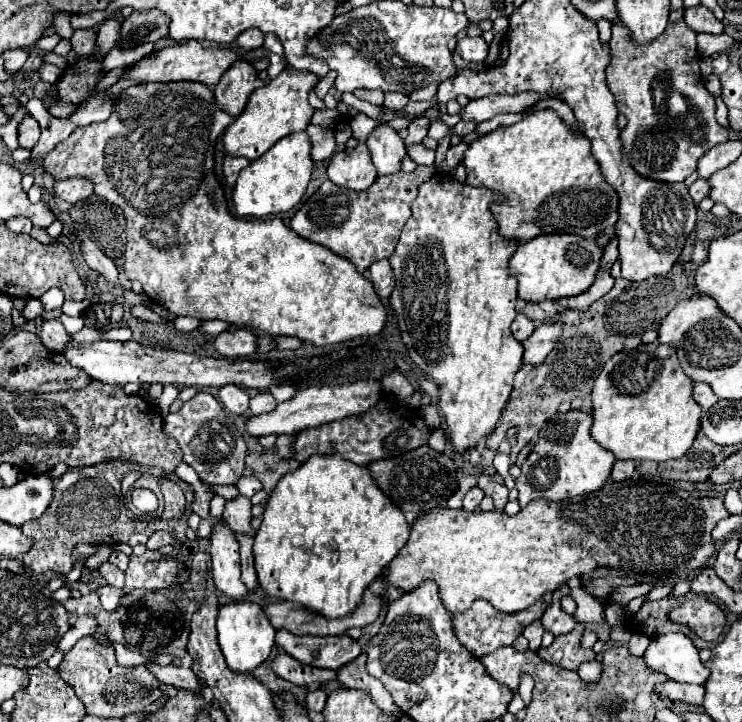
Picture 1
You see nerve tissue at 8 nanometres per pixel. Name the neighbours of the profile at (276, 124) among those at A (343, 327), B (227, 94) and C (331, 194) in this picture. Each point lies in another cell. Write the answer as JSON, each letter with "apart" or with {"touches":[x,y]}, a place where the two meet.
{"A":{"touches":[226,127]},"B":{"touches":[248,99]},"C":"apart"}

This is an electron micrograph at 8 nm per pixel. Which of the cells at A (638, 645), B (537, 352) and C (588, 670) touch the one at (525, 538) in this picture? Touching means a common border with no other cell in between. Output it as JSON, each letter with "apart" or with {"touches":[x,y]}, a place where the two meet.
{"A":"apart","B":"apart","C":"apart"}

